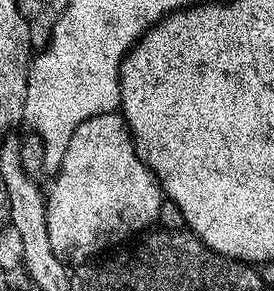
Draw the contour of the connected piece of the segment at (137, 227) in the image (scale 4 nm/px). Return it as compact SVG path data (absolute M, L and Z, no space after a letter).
M119 112L99 113L98 115L94 115L90 119L83 121L74 131L74 135L70 135L70 147L66 147L66 155L62 155L62 163L55 170L55 173L56 182L53 183L52 190L49 188L46 193L46 200L48 203L47 226L50 230L50 247L54 247L54 255L58 255L58 259L62 259L65 265L69 267L75 267L91 262L97 255L108 251L103 251L103 249L108 249L111 245L120 245L127 239L127 237L132 237L135 233L142 232L141 234L143 234L145 230L155 226L157 222L159 222L160 208L166 198L160 188L160 184L156 182L156 176L149 171L144 160L136 154L136 144L132 142L132 134L128 128L128 124L125 123L123 116L121 116Z

